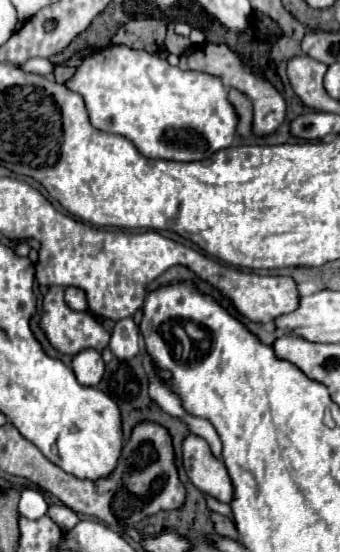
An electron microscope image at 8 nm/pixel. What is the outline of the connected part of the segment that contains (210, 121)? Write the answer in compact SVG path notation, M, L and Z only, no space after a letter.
M110 46L108 54L102 52L100 56L102 58L86 58L72 76L72 80L66 82L70 90L82 94L94 128L128 138L148 158L180 162L204 160L210 158L214 152L234 144L238 118L234 106L228 102L228 92L222 86L220 78L196 70L182 70L178 66L170 66L164 58L156 54L132 50L126 46Z

